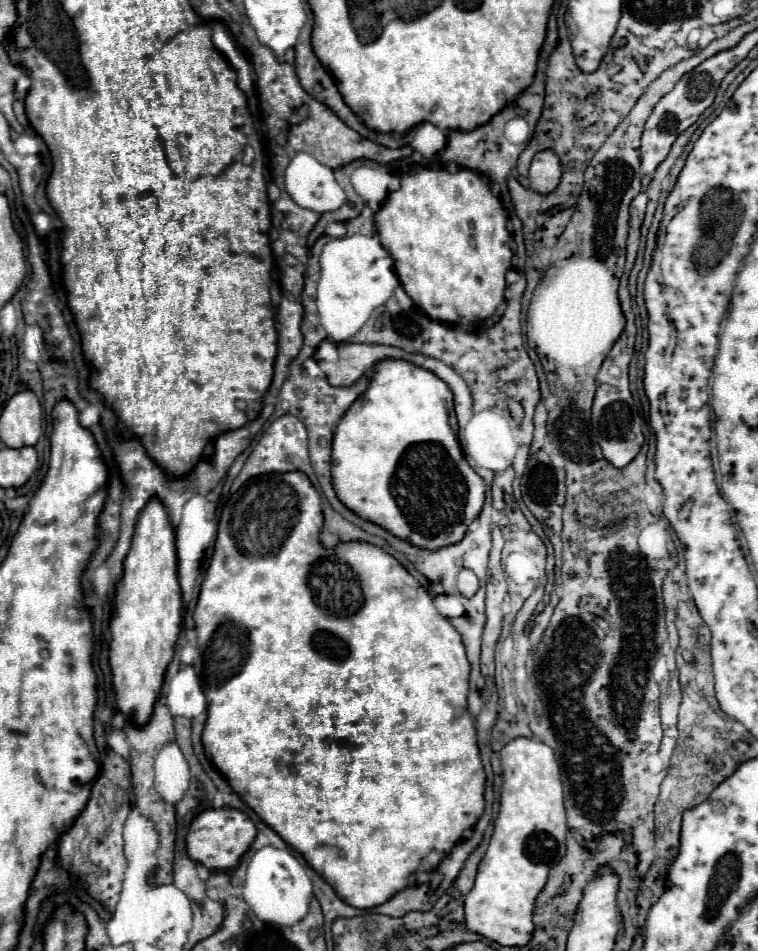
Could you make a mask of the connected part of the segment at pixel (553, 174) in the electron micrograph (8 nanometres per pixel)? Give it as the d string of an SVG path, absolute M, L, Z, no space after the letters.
M541 150L533 156L531 168L529 168L529 180L531 180L531 188L535 192L547 194L551 190L557 188L561 178L561 166L559 166L559 158L553 150Z

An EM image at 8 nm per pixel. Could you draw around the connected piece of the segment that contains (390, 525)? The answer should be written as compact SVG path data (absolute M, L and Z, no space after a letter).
M387 358L387 360L379 360L375 366L373 366L373 374L371 374L371 380L369 380L369 388L349 406L347 414L343 414L337 430L335 430L335 436L333 436L333 454L331 454L331 476L333 476L333 486L335 486L335 492L339 494L339 500L349 508L349 510L355 510L355 514L359 514L361 518L365 520L371 520L379 526L383 526L387 532L411 542L413 546L419 546L419 548L439 548L439 546L447 546L451 542L459 542L459 538L463 538L467 526L479 516L479 510L483 506L483 498L485 498L485 484L481 480L481 476L467 464L465 456L463 456L463 450L459 446L459 440L457 440L457 418L455 418L455 410L453 410L453 394L449 390L449 386L439 378L435 376L433 372L421 368L421 366L415 366L407 360L395 360L395 358Z

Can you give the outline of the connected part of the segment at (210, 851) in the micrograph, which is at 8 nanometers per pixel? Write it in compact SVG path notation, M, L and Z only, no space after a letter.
M207 808L201 812L197 818L193 818L185 844L187 844L187 854L191 860L207 866L209 870L229 870L235 868L241 860L241 856L247 852L251 842L255 840L255 824L251 818L237 810L237 808Z

